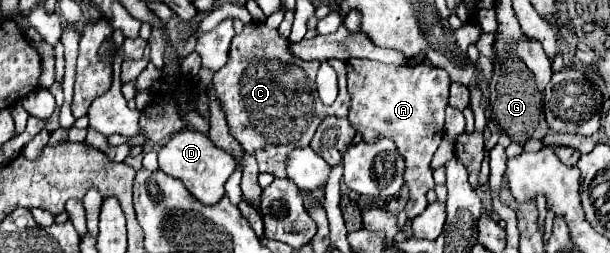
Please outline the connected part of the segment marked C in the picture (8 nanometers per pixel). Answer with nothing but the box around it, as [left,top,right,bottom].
[213,22,350,178]

